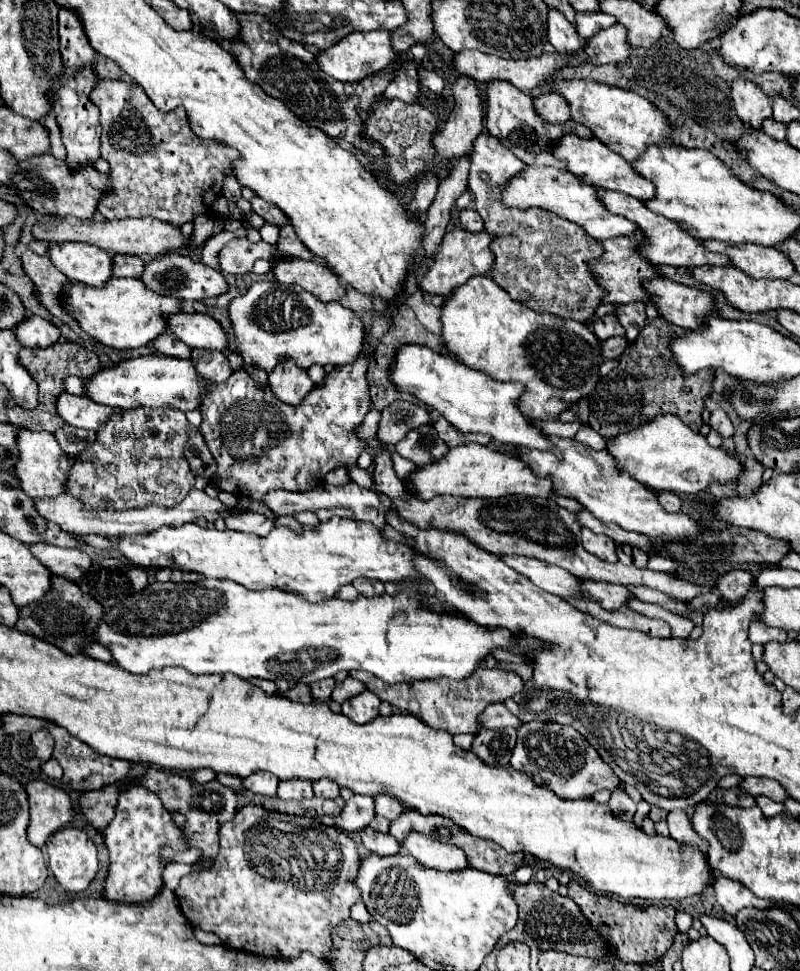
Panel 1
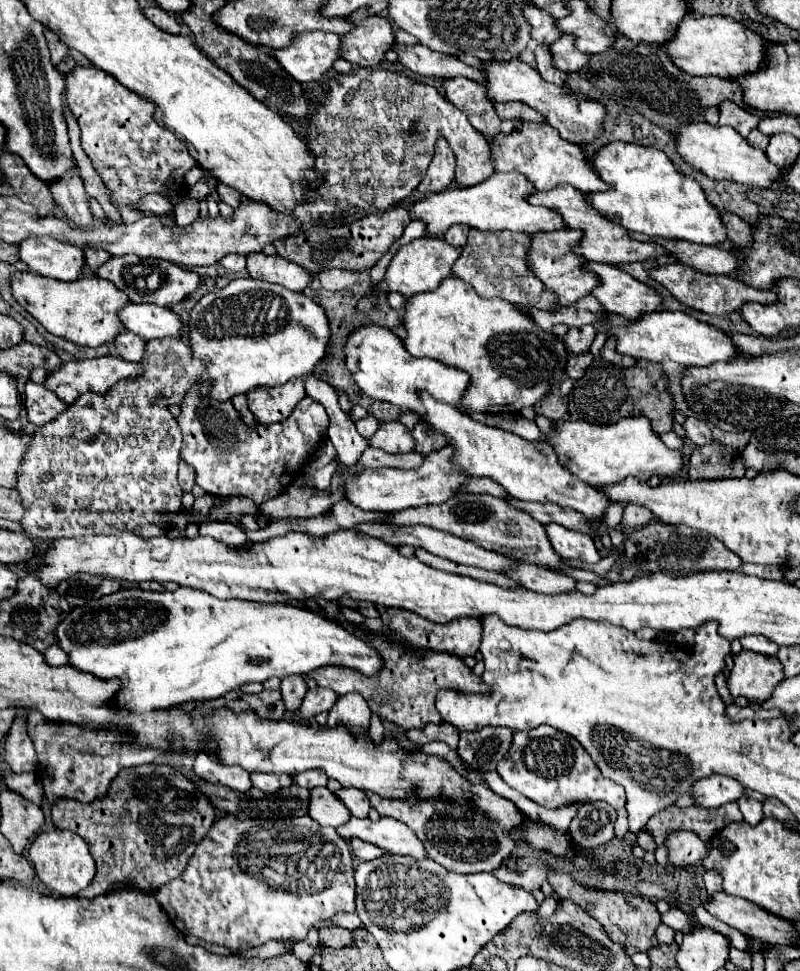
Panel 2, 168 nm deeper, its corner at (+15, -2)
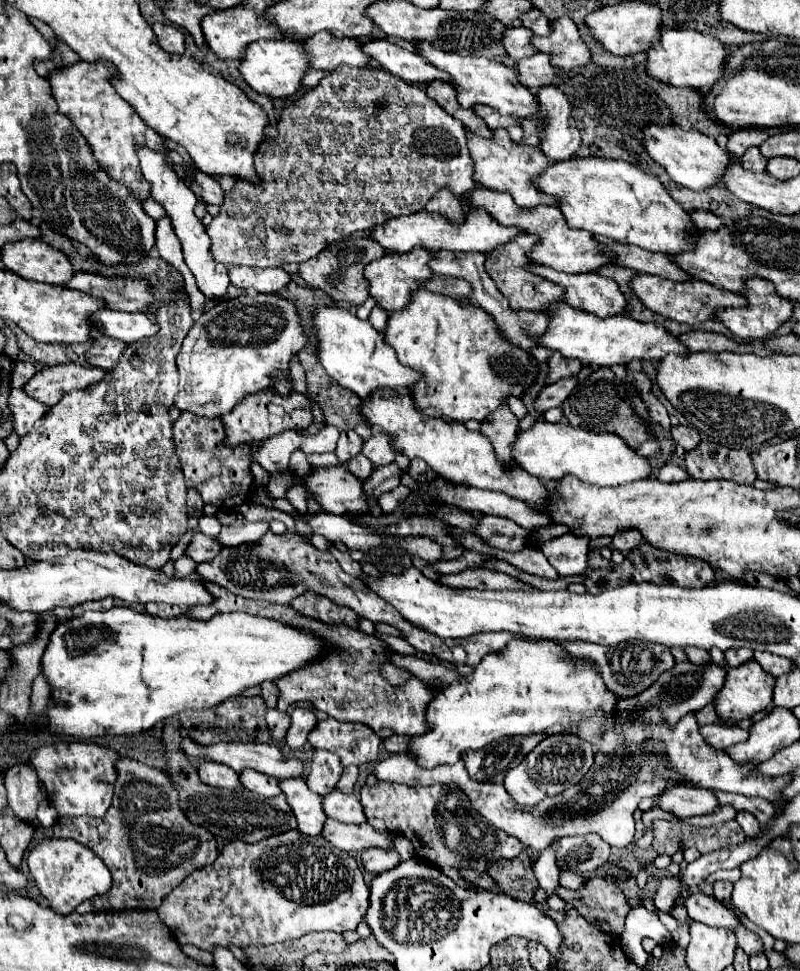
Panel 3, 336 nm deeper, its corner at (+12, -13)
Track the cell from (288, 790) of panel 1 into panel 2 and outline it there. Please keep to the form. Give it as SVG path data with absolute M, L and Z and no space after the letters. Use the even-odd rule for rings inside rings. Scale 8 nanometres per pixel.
M256 772L250 774L250 780L256 788L260 788L262 792L276 792L284 786L292 784L292 776L284 776L284 774L266 774L266 772Z

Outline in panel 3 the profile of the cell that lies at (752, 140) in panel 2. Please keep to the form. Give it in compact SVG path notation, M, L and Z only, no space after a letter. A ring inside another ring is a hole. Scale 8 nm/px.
M749 147L741 157L741 165L745 171L765 171L767 159L761 155L759 147Z

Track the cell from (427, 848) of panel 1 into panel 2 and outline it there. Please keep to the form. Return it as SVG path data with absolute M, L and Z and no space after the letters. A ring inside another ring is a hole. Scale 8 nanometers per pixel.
M350 818L342 828L336 830L344 840L360 838L370 844L376 844L378 848L390 852L390 854L410 854L418 860L426 858L424 846L420 840L416 840L416 834L404 824L394 818L380 818L372 822L370 818Z

